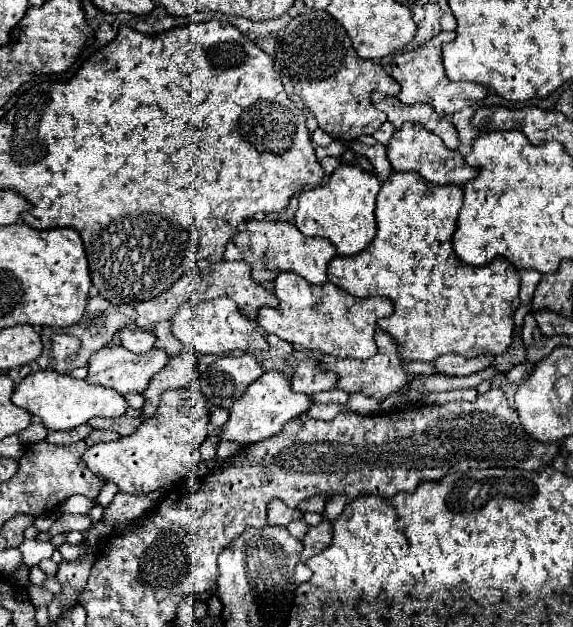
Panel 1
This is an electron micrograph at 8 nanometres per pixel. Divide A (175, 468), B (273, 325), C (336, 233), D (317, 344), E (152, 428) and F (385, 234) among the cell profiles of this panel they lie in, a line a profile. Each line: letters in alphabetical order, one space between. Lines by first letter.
A E
B D
C
F

